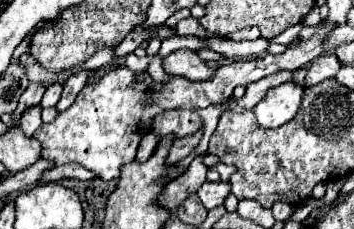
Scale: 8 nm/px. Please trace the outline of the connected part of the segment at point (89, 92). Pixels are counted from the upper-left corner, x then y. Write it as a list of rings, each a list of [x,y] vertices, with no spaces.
[[[326,21],[324,27],[320,27],[308,41],[300,41],[300,45],[288,47],[282,55],[270,55],[268,53],[266,57],[258,57],[258,59],[250,59],[250,61],[234,61],[230,65],[222,65],[222,67],[218,67],[214,71],[214,77],[210,77],[210,81],[198,81],[196,83],[196,81],[186,81],[186,77],[170,77],[166,83],[158,83],[158,81],[154,81],[150,77],[148,71],[144,71],[142,75],[138,75],[138,73],[132,73],[128,67],[118,67],[112,73],[108,73],[100,83],[86,85],[78,93],[76,103],[70,109],[66,109],[64,113],[58,113],[52,123],[44,123],[34,133],[34,137],[42,143],[42,157],[48,159],[48,161],[54,161],[56,165],[80,163],[86,169],[96,171],[100,179],[112,181],[112,179],[120,177],[120,169],[124,165],[135,160],[142,135],[146,135],[152,129],[154,117],[158,117],[162,111],[166,111],[166,109],[204,109],[208,105],[222,103],[222,101],[230,99],[232,97],[232,91],[238,85],[254,83],[258,79],[268,77],[268,75],[278,73],[278,71],[296,71],[296,69],[302,69],[302,67],[306,67],[306,63],[314,61],[316,57],[320,57],[324,53],[324,41],[332,33],[332,29],[336,29],[336,25],[330,25],[330,21]]]

